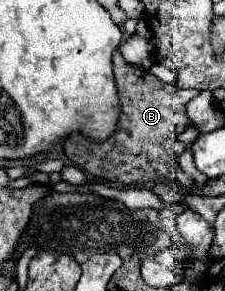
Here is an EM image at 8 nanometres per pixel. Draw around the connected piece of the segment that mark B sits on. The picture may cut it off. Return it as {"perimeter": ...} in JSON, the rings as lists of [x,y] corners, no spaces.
{"perimeter":[[[120,50],[114,52],[114,78],[116,78],[116,88],[122,102],[122,114],[120,114],[116,134],[102,144],[90,144],[80,136],[70,136],[64,142],[66,156],[76,166],[90,172],[92,176],[98,176],[122,186],[148,186],[154,182],[168,180],[176,188],[184,190],[172,178],[174,162],[178,162],[178,156],[170,148],[168,134],[178,134],[178,130],[182,130],[188,118],[186,104],[200,92],[194,88],[184,90],[178,86],[164,84],[148,70],[126,64]]]}

